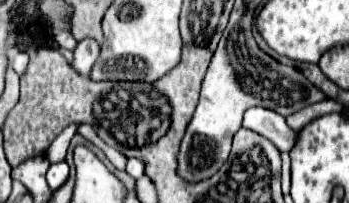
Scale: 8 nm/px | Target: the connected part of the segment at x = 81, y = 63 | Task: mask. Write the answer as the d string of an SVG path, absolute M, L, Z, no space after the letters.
M85 38L77 44L75 48L75 60L73 60L73 68L79 72L79 74L85 74L89 76L89 70L93 70L97 58L99 58L99 52L101 52L101 44L93 38Z

